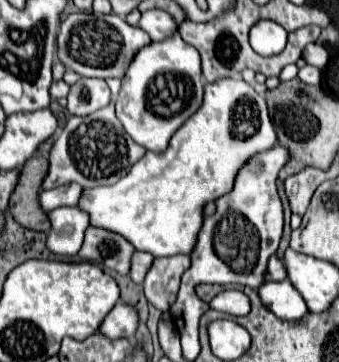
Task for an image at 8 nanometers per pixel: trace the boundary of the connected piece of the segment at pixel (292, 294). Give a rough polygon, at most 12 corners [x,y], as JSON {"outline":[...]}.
{"outline":[[288,280],[264,282],[258,292],[282,320],[308,314],[304,298]]}

